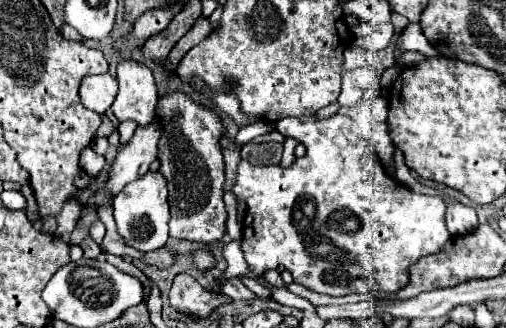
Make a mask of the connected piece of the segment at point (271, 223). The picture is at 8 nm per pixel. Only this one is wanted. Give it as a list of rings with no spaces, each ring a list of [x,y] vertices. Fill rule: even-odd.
[[[334,114],[328,120],[316,120],[314,116],[298,116],[298,118],[282,118],[276,122],[278,132],[282,132],[282,136],[292,136],[298,138],[304,146],[306,146],[306,156],[300,160],[294,160],[290,166],[254,166],[246,160],[240,162],[238,166],[238,174],[236,174],[236,182],[232,192],[242,198],[248,204],[244,222],[242,222],[242,252],[244,252],[244,260],[248,264],[248,274],[244,274],[246,278],[252,280],[260,280],[264,278],[264,272],[274,270],[278,266],[284,266],[286,270],[290,270],[292,278],[296,284],[302,284],[304,288],[318,292],[318,294],[328,294],[328,296],[346,296],[346,294],[368,294],[368,292],[398,292],[402,286],[406,286],[408,280],[408,268],[410,264],[414,264],[414,260],[418,260],[420,256],[432,254],[442,250],[442,246],[446,244],[446,240],[450,240],[450,232],[446,228],[446,204],[436,198],[436,196],[424,196],[424,194],[416,194],[412,190],[408,190],[406,186],[402,186],[400,182],[396,182],[380,164],[378,156],[374,156],[372,152],[368,152],[366,148],[366,140],[360,138],[354,130],[352,130],[352,120],[348,116],[342,114]]]

